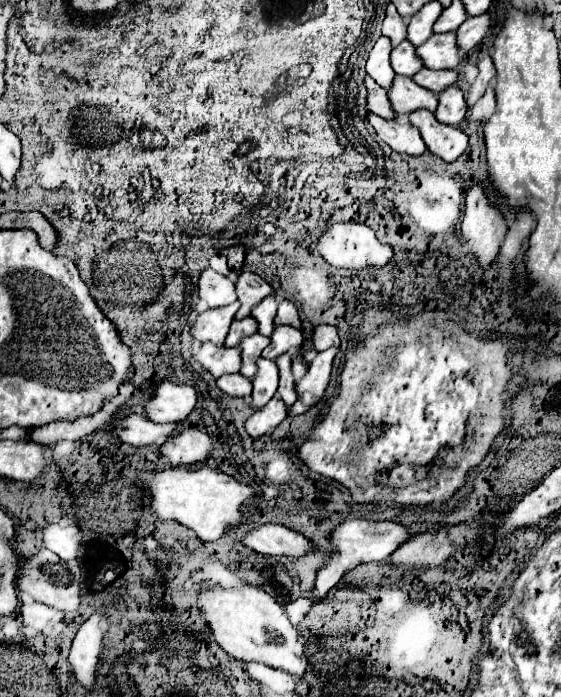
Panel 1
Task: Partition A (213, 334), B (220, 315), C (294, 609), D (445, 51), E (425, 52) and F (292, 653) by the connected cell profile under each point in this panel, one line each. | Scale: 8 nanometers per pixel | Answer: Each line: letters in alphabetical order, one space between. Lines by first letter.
A B
C
D E
F

